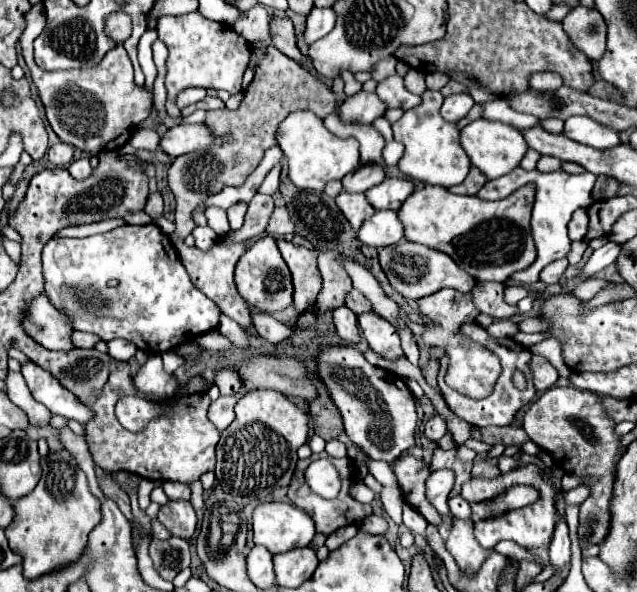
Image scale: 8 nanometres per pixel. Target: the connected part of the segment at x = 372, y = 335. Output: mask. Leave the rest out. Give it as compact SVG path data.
M364 313L362 317L358 317L358 323L364 331L370 349L384 355L386 359L396 359L402 355L400 337L386 319L378 317L376 313Z

